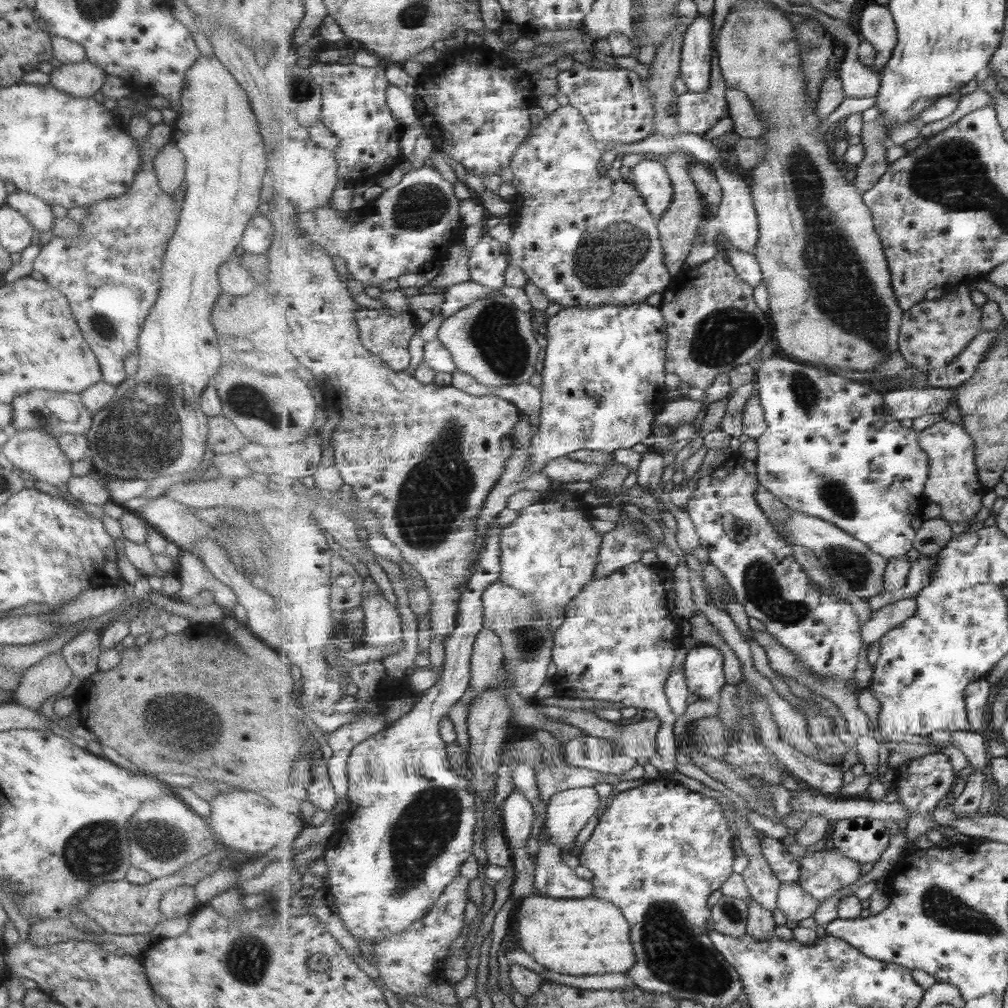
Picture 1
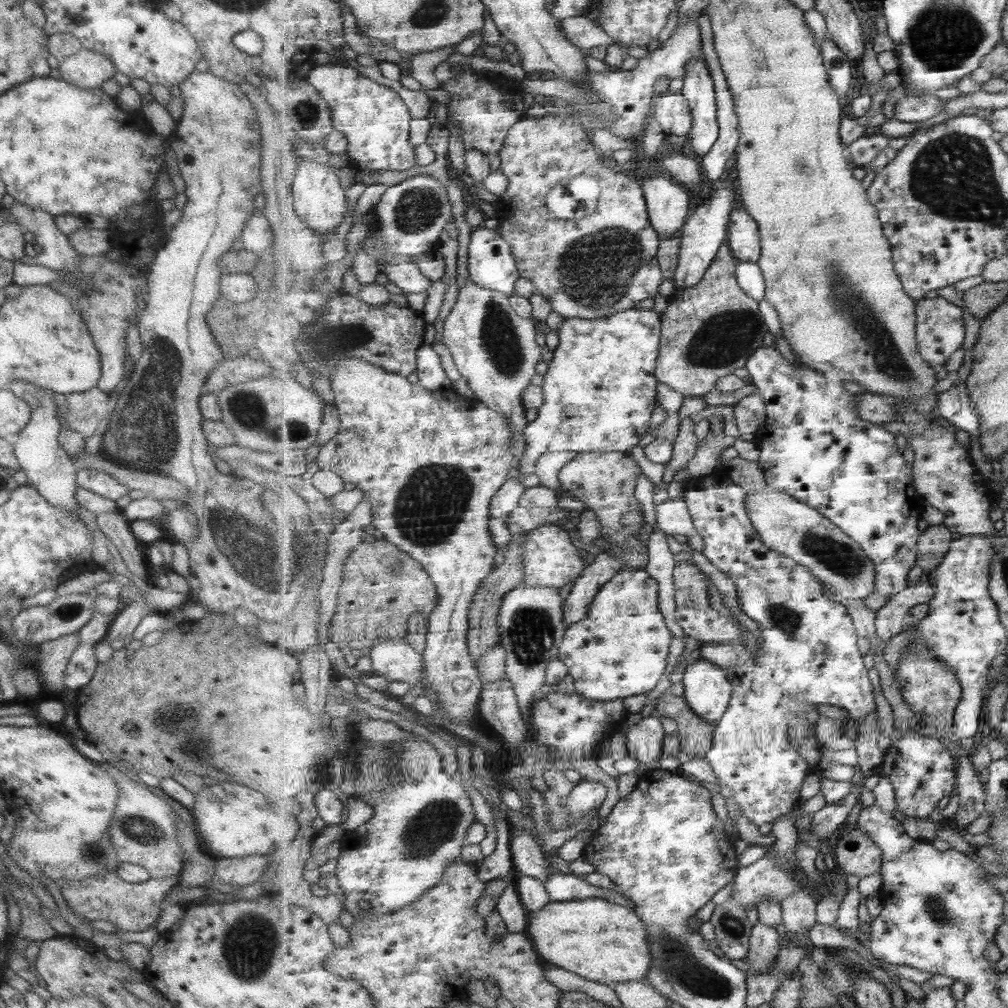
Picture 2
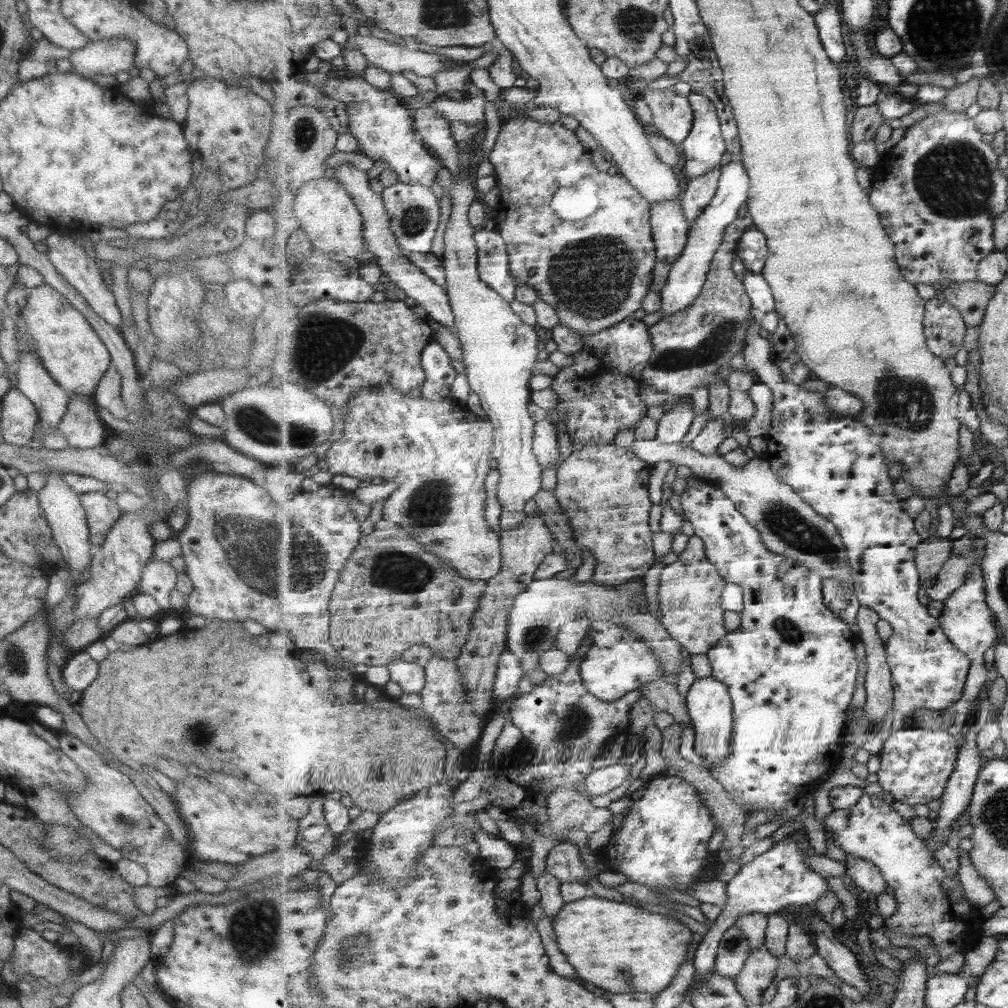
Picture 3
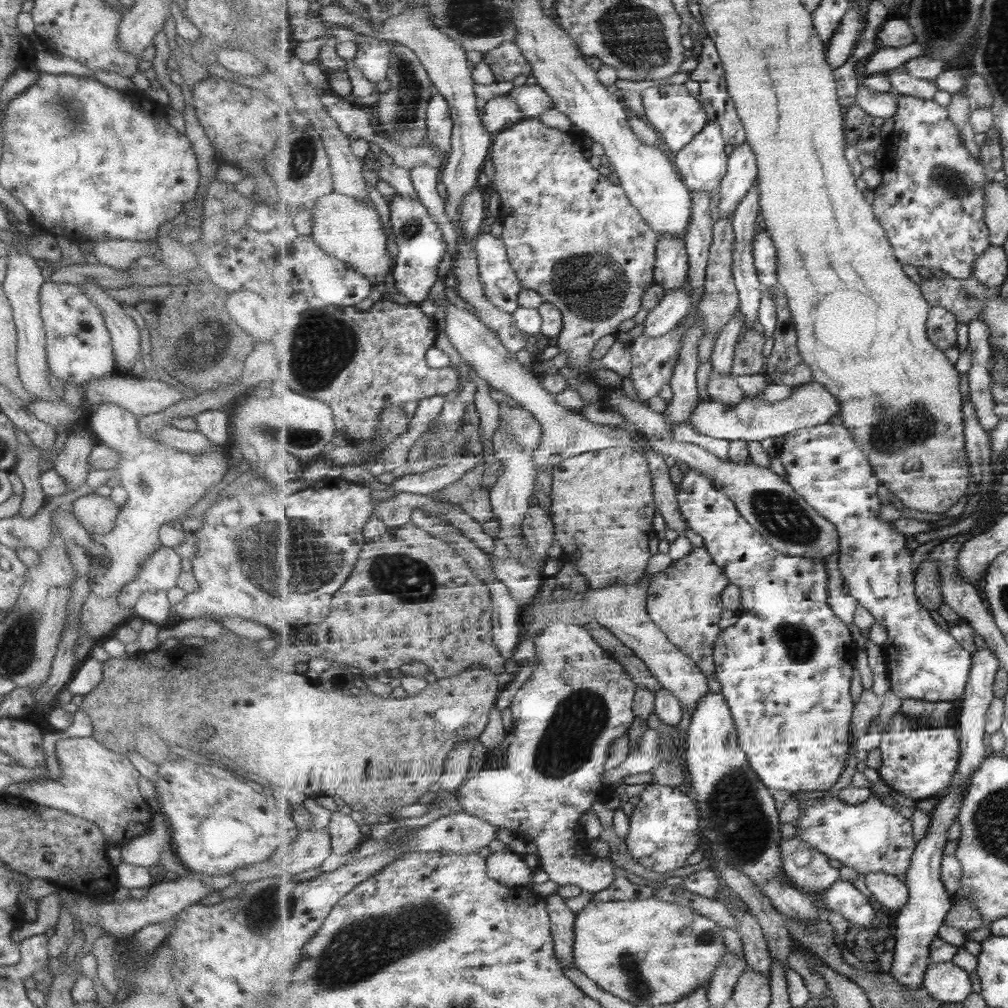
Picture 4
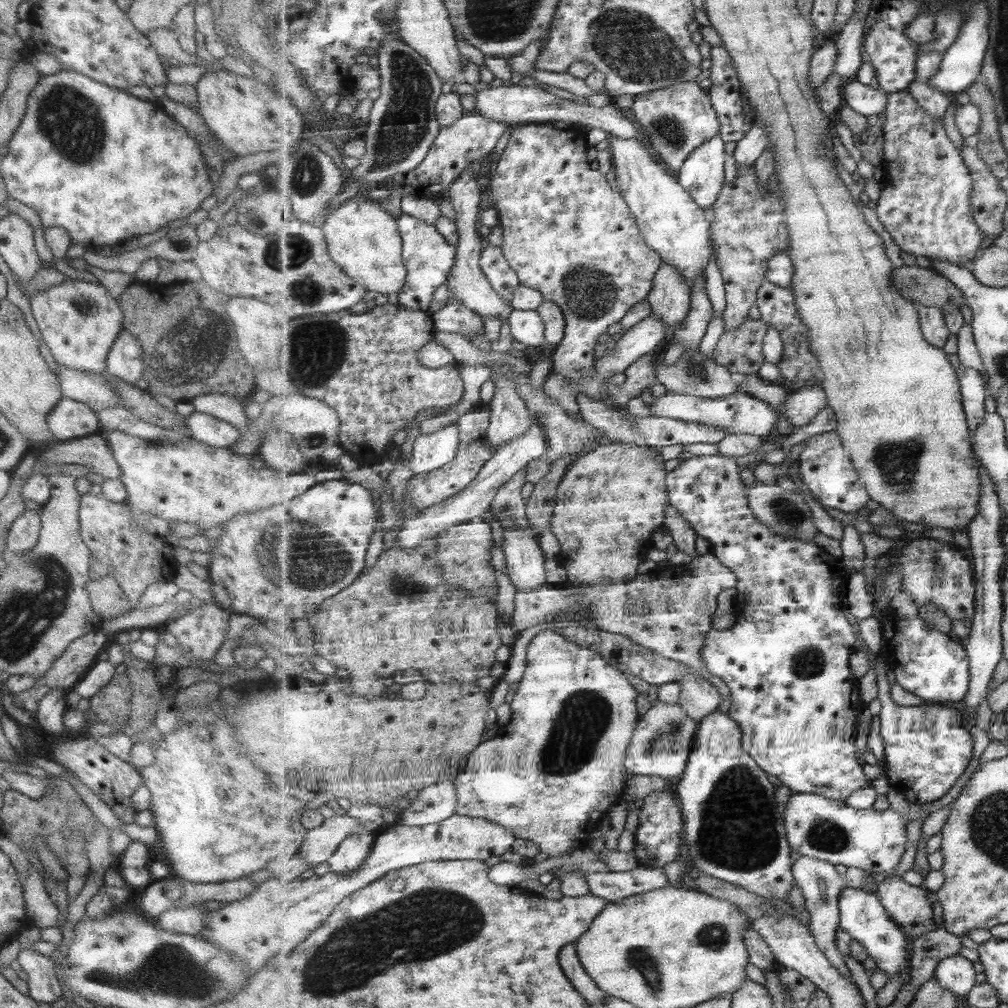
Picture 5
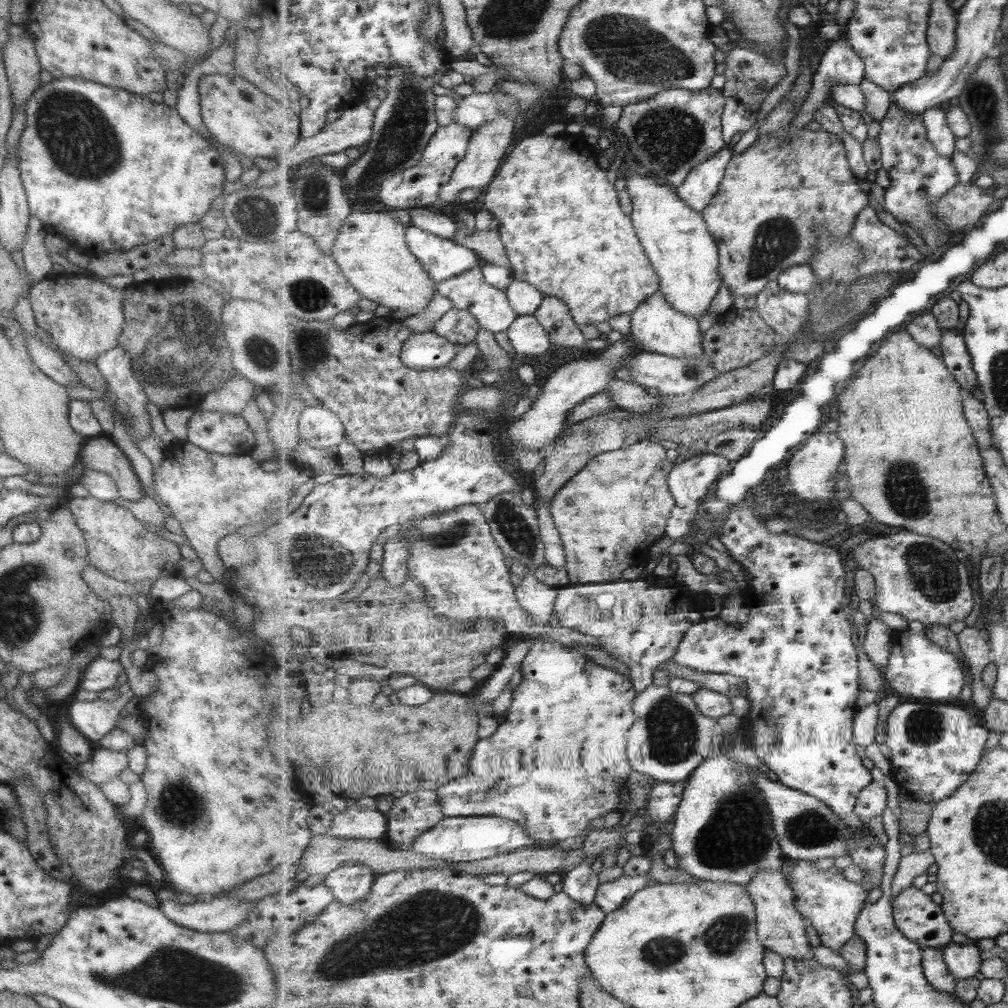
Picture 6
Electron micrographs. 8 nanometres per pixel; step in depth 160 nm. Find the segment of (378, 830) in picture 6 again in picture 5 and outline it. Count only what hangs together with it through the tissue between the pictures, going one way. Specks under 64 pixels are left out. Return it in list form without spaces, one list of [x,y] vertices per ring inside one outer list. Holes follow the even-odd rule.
[[[335,815],[321,826],[308,830],[305,841],[298,848],[298,855],[315,867],[328,861],[337,852],[342,840],[359,829],[365,828],[357,819],[347,815]]]

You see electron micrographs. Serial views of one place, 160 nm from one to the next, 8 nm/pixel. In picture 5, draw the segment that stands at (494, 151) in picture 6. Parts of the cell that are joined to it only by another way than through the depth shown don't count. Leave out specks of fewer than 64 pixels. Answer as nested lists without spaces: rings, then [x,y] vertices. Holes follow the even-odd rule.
[[[479,162],[469,165],[446,193],[454,205],[456,225],[460,234],[457,246],[458,257],[447,280],[448,293],[457,297],[465,306],[474,310],[479,316],[493,316],[493,318],[496,317],[501,322],[505,322],[510,317],[513,306],[508,304],[506,300],[503,300],[500,294],[497,294],[480,265],[485,239],[479,236],[479,227],[481,225],[481,188],[477,184],[477,178],[479,178],[477,168],[479,168]]]

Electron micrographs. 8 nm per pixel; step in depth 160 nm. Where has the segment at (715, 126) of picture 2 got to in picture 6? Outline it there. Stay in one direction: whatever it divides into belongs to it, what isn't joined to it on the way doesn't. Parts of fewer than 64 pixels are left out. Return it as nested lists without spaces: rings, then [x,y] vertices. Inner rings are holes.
[[[725,146],[713,157],[707,158],[691,170],[683,184],[677,188],[679,196],[687,206],[699,212],[705,211],[710,206],[724,181],[732,156],[732,149]]]

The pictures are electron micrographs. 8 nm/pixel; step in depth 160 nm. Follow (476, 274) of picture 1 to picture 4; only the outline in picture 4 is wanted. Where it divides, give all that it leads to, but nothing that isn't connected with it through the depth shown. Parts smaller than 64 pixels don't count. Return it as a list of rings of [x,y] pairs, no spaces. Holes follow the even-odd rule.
[[[481,232],[475,241],[481,278],[491,302],[513,314],[520,307],[519,295],[523,286],[510,263],[504,240],[492,232]]]

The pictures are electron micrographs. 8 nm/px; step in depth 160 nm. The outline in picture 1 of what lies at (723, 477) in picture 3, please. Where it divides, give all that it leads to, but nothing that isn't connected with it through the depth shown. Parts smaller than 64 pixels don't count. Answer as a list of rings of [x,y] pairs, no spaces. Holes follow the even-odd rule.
[[[790,514],[784,529],[776,527],[777,534],[789,546],[803,546],[810,549],[821,561],[822,566],[836,583],[835,592],[844,596],[853,594],[870,599],[885,592],[887,560],[881,554],[870,549],[863,542],[849,535],[842,527],[823,518],[815,518],[808,514]]]

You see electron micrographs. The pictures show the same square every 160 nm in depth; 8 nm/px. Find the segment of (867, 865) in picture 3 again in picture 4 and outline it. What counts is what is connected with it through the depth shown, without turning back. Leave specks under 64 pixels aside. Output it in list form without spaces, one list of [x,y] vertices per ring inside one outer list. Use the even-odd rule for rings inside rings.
[[[871,871],[864,874],[866,887],[874,896],[873,901],[890,916],[898,915],[907,902],[911,900],[911,892],[906,882],[899,882],[892,874]]]

